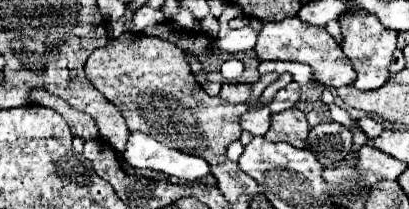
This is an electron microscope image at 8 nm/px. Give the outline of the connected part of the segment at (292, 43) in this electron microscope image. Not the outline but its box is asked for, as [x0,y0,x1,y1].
[253,16,357,88]

